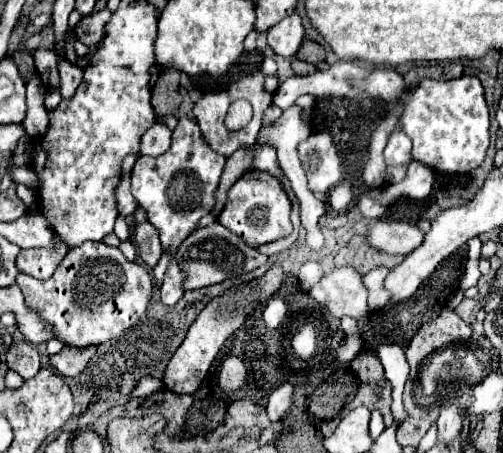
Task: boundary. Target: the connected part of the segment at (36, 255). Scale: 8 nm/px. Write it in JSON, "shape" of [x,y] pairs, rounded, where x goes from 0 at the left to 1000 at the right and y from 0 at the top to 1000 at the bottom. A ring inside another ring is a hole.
{"shape":[[[111,521],[111,547],[91,552],[91,547],[60,547],[40,552],[32,570],[32,587],[40,600],[72,609],[72,614],[99,614],[99,605],[111,596],[127,561],[139,552],[131,534],[123,534]]]}

